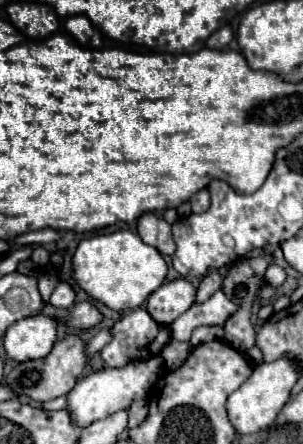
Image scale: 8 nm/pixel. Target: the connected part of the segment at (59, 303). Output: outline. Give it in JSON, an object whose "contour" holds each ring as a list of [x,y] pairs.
{"contour":[[[58,283],[58,287],[54,289],[50,301],[48,301],[52,307],[58,307],[58,309],[70,309],[74,305],[74,291],[68,283]]]}

